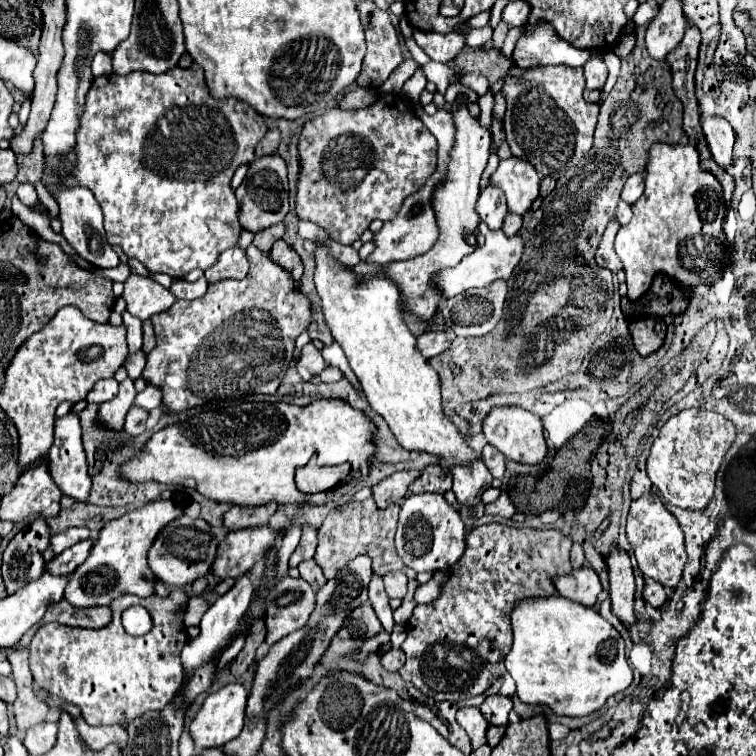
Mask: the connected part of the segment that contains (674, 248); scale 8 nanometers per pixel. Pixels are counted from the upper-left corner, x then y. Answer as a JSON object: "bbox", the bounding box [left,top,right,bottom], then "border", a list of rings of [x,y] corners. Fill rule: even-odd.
{"bbox":[616,142,728,300],"border":[[[656,142],[648,152],[646,164],[646,190],[640,200],[632,204],[632,220],[620,228],[616,236],[616,254],[620,256],[626,270],[628,298],[636,300],[648,286],[652,278],[664,270],[664,274],[672,274],[676,282],[684,282],[688,292],[694,292],[700,284],[712,284],[728,258],[728,242],[722,230],[724,220],[724,196],[722,186],[710,172],[702,170],[698,164],[698,150],[694,144],[664,144]]]}

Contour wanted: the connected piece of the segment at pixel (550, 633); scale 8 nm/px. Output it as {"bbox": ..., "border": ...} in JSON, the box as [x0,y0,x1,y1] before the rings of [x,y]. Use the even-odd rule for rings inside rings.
{"bbox":[506,596,634,716],"border":[[[564,596],[522,598],[510,612],[514,644],[506,654],[506,670],[516,680],[518,698],[526,704],[546,704],[558,716],[588,716],[598,712],[608,698],[632,684],[634,672],[624,656],[624,640],[620,632],[600,616],[598,610],[572,602]]]}

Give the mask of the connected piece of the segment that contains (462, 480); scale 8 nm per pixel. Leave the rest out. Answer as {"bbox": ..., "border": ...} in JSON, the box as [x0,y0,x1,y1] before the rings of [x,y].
{"bbox":[452,458,492,506],"border":[[[476,458],[470,466],[454,466],[452,474],[454,474],[452,490],[456,492],[458,504],[466,506],[480,504],[482,492],[492,484],[492,474],[488,472],[480,458]]]}

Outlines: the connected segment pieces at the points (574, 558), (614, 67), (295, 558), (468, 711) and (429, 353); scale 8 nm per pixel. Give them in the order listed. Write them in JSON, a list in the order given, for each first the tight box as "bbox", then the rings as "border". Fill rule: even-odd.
[{"bbox":[570,542,586,568],"border":[[[574,542],[572,544],[572,556],[570,556],[570,564],[572,568],[580,568],[586,564],[586,558],[584,558],[584,552],[582,552],[582,544],[580,542]]]},{"bbox":[598,51,621,102],"border":[[[612,51],[607,52],[604,55],[604,62],[608,68],[608,82],[604,84],[604,94],[602,94],[602,98],[598,100],[598,102],[602,102],[604,100],[604,96],[610,92],[610,88],[614,86],[614,82],[616,82],[616,76],[620,74],[620,66],[621,59]]]},{"bbox":[290,526,318,566],"border":[[[304,526],[302,528],[302,538],[300,538],[300,544],[296,546],[292,558],[290,558],[290,566],[298,566],[298,562],[302,560],[308,560],[314,556],[314,550],[316,550],[316,534],[318,530],[314,526]]]},{"bbox":[456,706,490,748],"border":[[[464,706],[464,708],[458,710],[456,720],[458,720],[458,724],[468,732],[470,742],[472,742],[472,748],[480,748],[480,746],[486,744],[486,730],[488,730],[490,724],[488,724],[486,718],[482,716],[480,708]]]},{"bbox":[416,332,450,358],"border":[[[424,332],[416,338],[416,348],[424,358],[432,358],[450,346],[448,332]]]}]

